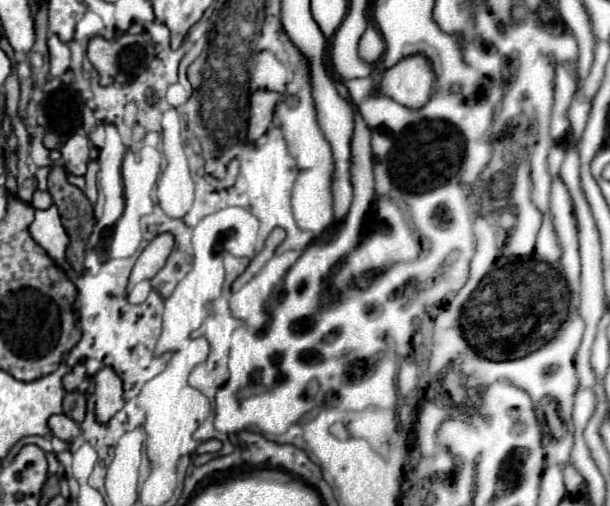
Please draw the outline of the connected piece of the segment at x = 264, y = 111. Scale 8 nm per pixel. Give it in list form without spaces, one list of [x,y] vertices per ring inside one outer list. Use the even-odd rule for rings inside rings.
[[[258,89],[250,97],[250,127],[248,127],[248,141],[256,141],[272,123],[274,107],[280,99],[280,93]]]

